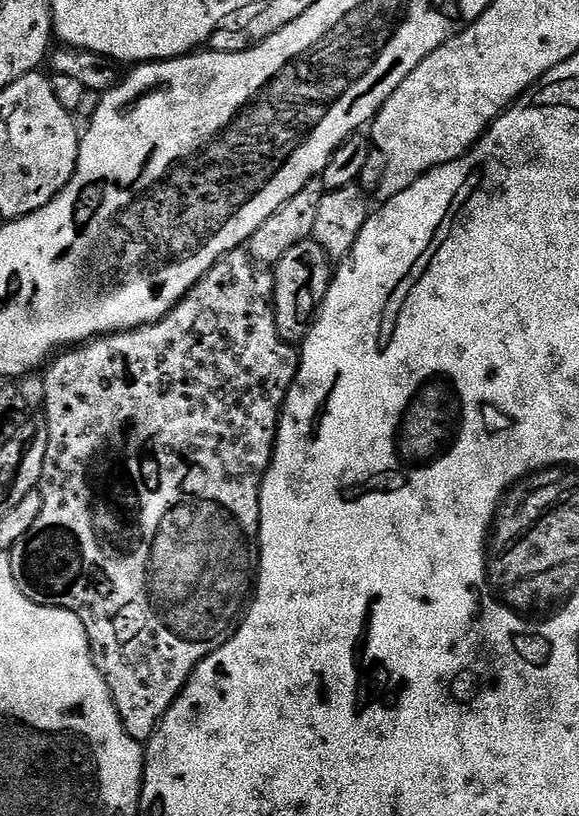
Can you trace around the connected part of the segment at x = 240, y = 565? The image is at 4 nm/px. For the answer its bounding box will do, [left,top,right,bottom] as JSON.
[8,250,300,742]

